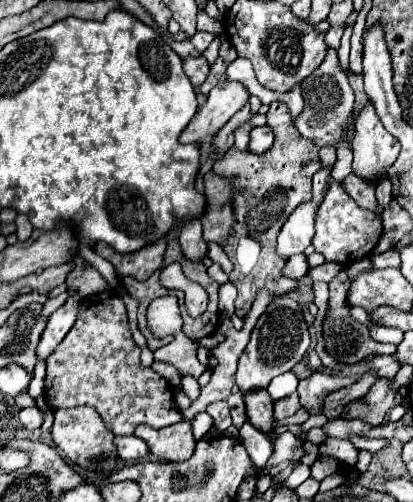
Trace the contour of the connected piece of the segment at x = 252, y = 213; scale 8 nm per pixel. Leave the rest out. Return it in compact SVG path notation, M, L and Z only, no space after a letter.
M273 102L267 112L267 126L275 132L275 142L271 150L265 154L247 154L233 146L223 158L219 158L213 166L213 172L227 178L233 192L233 216L235 222L231 226L231 234L227 242L223 244L225 254L235 262L235 248L241 234L253 236L261 244L261 256L257 266L249 274L231 272L231 282L237 286L239 296L235 300L235 314L239 318L245 318L253 306L255 294L257 294L257 278L259 278L259 290L267 290L275 298L293 290L297 286L297 280L287 280L281 276L281 268L285 266L285 258L279 258L275 254L275 242L277 232L281 230L283 222L289 218L289 214L303 202L311 200L311 180L315 170L321 168L319 160L319 146L311 140L305 140L291 122L289 108L285 102Z

